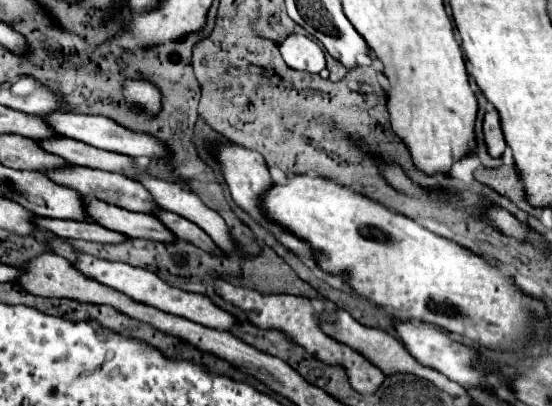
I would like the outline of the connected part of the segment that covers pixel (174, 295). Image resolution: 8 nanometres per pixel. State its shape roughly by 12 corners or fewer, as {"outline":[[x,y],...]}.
{"outline":[[46,241],[98,283],[132,299],[230,331],[238,319],[208,295],[160,281],[148,269],[104,261]]}

